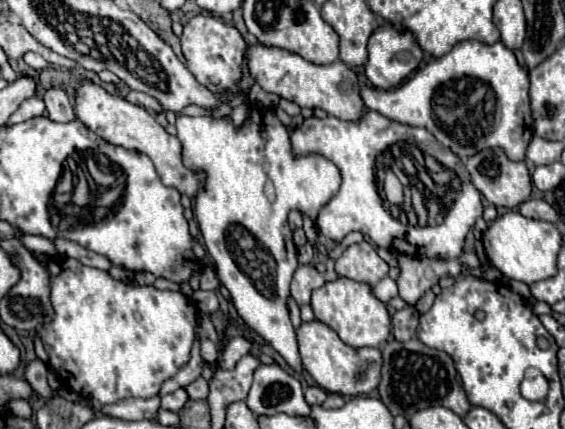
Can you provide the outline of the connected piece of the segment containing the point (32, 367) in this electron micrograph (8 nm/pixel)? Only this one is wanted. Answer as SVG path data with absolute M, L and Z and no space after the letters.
M35 358L25 366L25 378L33 386L33 390L41 390L45 398L53 396L53 390L47 384L47 364L41 358Z

